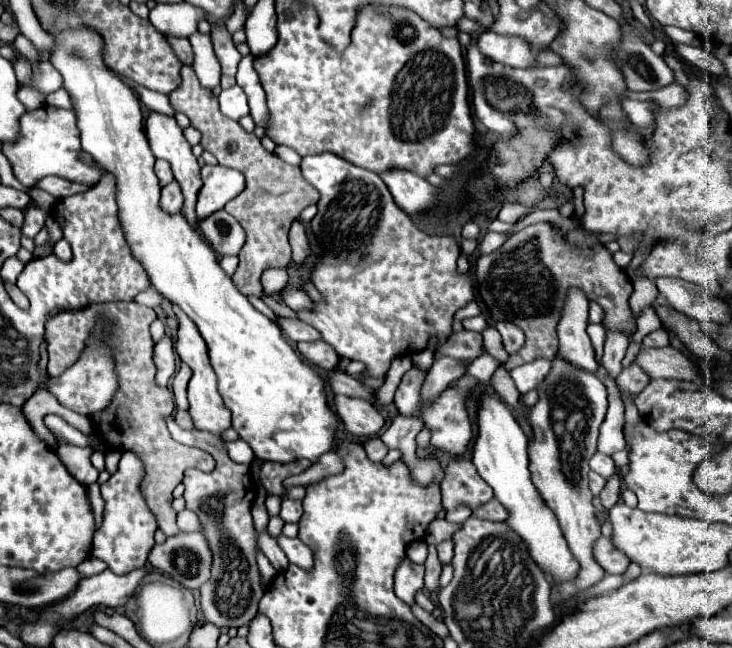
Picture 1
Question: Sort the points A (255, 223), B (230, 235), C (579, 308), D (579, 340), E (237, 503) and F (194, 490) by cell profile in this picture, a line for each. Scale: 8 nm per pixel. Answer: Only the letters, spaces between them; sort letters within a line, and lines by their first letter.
A
B
C D
E F

